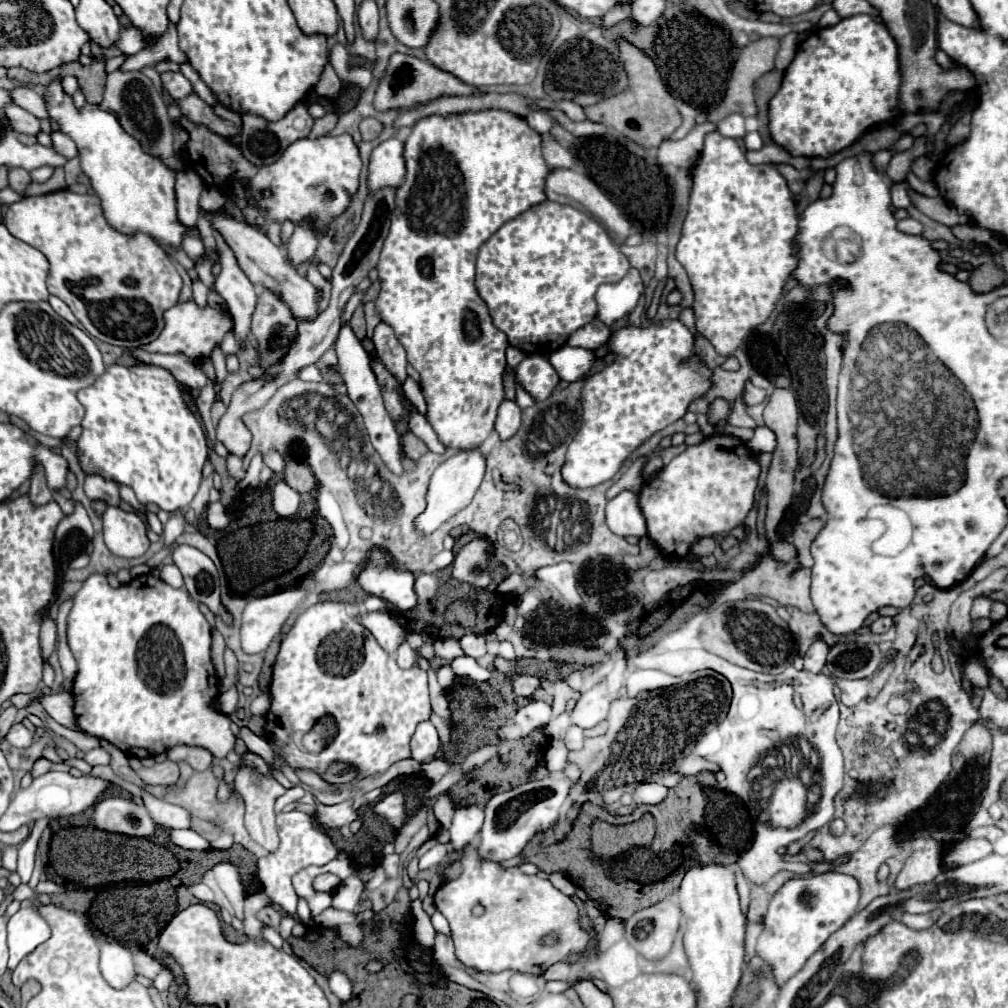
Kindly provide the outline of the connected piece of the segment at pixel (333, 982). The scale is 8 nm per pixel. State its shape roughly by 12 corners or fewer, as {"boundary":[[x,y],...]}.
{"boundary":[[331,972],[329,988],[343,1002],[353,1000],[351,982]]}

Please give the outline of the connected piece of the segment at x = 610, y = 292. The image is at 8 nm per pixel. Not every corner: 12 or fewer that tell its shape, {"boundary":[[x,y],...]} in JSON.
{"boundary":[[639,270],[597,290],[597,318],[611,326],[643,294]]}

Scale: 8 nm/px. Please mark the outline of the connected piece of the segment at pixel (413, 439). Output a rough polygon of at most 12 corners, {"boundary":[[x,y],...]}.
{"boundary":[[413,432],[401,436],[405,454],[413,460],[427,452]]}

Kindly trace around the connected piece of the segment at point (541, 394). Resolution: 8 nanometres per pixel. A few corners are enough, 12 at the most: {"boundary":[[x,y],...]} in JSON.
{"boundary":[[527,356],[517,366],[517,382],[547,400],[559,384],[551,362]]}

